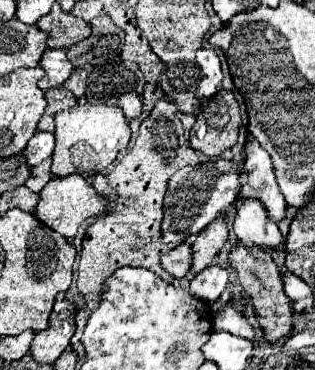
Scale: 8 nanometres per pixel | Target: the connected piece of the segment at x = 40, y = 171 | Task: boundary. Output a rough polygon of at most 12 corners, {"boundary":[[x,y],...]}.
{"boundary":[[51,159],[31,169],[27,187],[33,193],[47,185],[51,175]]}

